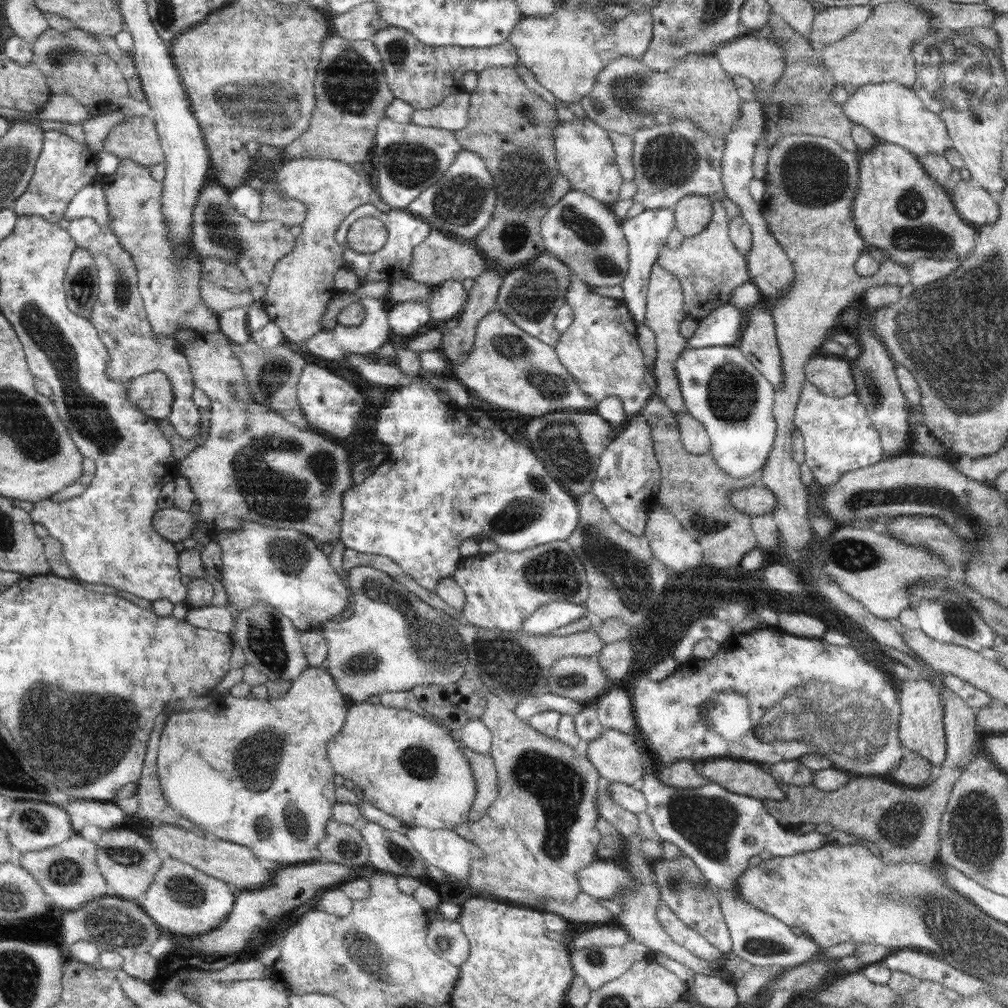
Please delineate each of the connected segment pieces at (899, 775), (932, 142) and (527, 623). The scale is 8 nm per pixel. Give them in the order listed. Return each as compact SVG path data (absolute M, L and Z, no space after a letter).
M902 748L902 759L891 773L894 782L911 788L922 788L929 778L932 764L922 755Z
M881 82L858 87L841 106L852 123L866 127L876 139L902 146L917 156L943 155L946 150L954 148L942 118L930 112L911 87L902 86L898 82Z
M552 601L538 607L522 622L522 630L532 635L550 635L561 626L580 620L588 613L584 605Z

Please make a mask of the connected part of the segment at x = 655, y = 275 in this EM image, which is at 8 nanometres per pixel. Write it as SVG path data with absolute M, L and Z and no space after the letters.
M654 264L649 276L648 292L646 293L646 320L645 324L654 332L657 346L656 360L654 361L655 392L662 388L680 388L678 373L675 372L674 362L685 350L687 340L678 331L680 322L688 316L684 310L684 296L680 281L674 274L667 272L662 266Z

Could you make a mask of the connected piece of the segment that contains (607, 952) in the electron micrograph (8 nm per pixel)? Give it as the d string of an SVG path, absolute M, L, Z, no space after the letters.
M631 940L624 946L588 946L589 948L574 951L571 949L571 965L575 975L584 978L590 990L598 989L606 983L621 977L630 965L636 961L641 961L649 953L649 949L644 944Z

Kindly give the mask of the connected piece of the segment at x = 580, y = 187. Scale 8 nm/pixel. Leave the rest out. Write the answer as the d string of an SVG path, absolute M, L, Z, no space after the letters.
M588 116L583 120L561 119L560 124L552 130L556 160L559 172L570 180L570 188L588 194L599 202L613 205L617 200L623 183L620 170L616 164L615 150L608 138L608 131L592 122Z

